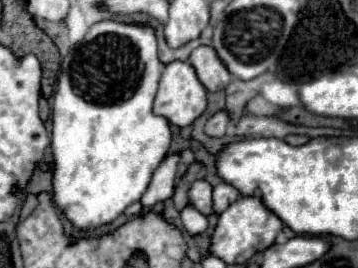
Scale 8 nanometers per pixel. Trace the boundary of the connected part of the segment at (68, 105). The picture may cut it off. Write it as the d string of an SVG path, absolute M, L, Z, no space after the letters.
M99 21L95 23L89 33L83 37L81 47L73 47L65 59L61 61L61 73L59 73L59 81L57 81L57 91L53 97L53 135L51 135L51 151L53 151L53 189L51 189L51 197L53 203L57 207L59 213L65 215L65 219L83 233L91 233L111 221L115 221L131 203L139 201L141 195L145 193L153 171L159 167L159 163L165 159L169 145L171 145L171 129L169 123L165 119L159 119L153 115L151 111L151 103L155 99L155 91L157 91L157 83L159 77L163 73L163 63L157 59L157 37L155 31L151 27L141 27L141 25L125 25L125 23L117 23L117 21Z

